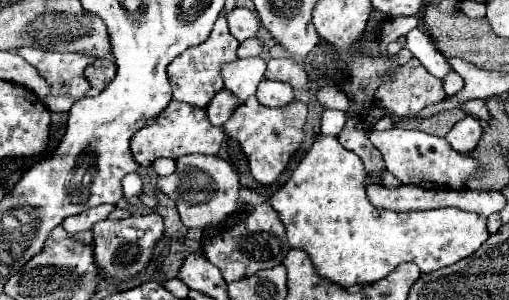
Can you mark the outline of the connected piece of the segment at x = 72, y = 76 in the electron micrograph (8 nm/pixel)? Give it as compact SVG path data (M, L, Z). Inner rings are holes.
M19 48L17 50L31 66L39 70L39 74L51 82L51 94L67 94L75 100L85 98L91 90L89 82L83 76L87 64L93 62L91 56L83 54L59 54L59 52L43 52L37 48Z

